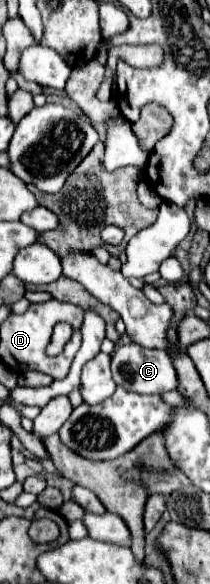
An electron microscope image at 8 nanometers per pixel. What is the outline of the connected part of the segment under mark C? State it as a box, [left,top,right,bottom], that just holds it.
[111,343,177,395]

